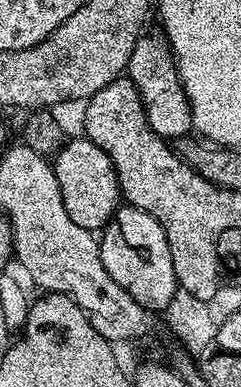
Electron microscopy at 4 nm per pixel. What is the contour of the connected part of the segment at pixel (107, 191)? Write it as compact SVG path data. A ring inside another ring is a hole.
M65 140L60 152L55 154L54 168L58 187L62 203L66 207L66 215L70 215L70 219L74 219L78 227L100 231L122 204L120 184L106 151L102 151L102 147L90 140L79 140Z

